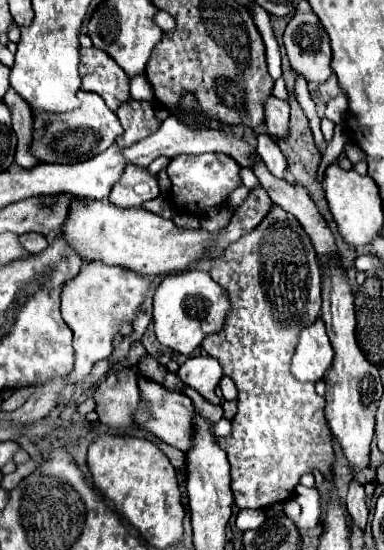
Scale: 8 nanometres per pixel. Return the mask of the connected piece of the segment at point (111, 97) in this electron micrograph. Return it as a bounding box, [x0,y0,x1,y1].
[80,48,130,110]

